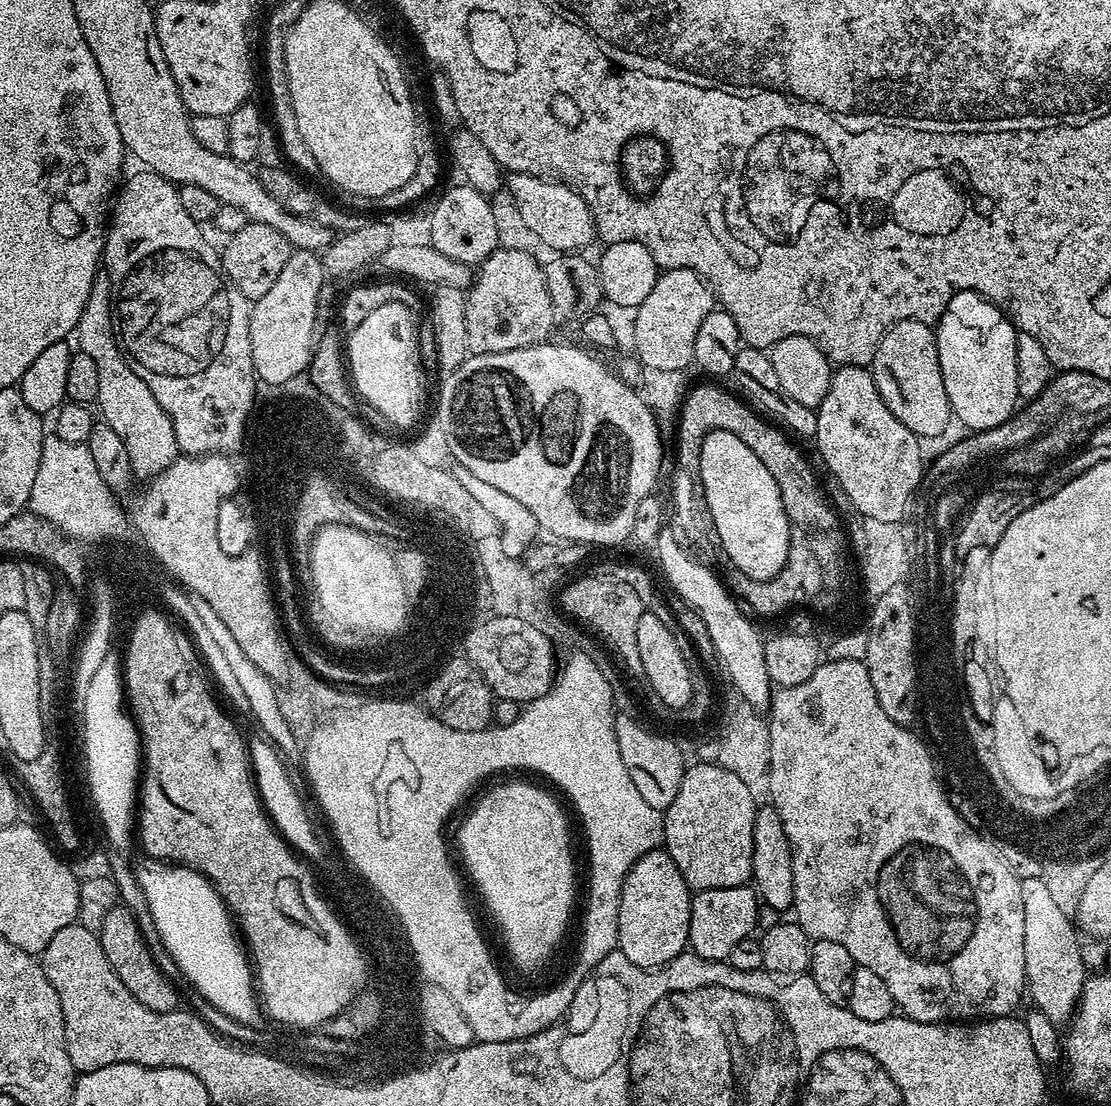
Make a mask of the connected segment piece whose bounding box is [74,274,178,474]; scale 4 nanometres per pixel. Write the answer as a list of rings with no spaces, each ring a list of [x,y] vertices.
[[[97,275],[94,286],[90,286],[90,298],[86,298],[86,306],[82,306],[82,318],[78,318],[74,340],[77,340],[79,351],[90,354],[98,365],[98,386],[100,398],[98,412],[108,425],[124,439],[128,451],[128,463],[133,469],[151,474],[163,474],[172,467],[178,455],[174,426],[158,406],[158,398],[150,394],[150,386],[130,370],[126,358],[122,354],[120,344],[116,340],[116,330],[112,323],[112,287],[108,277]]]

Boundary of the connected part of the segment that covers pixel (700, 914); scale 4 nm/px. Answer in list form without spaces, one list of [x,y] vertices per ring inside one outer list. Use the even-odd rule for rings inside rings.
[[[748,884],[696,892],[690,906],[688,948],[691,955],[700,956],[704,960],[727,961],[736,943],[749,939],[757,931],[756,919],[760,906],[755,887]]]

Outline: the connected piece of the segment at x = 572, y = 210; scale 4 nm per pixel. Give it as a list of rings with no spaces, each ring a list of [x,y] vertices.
[[[513,172],[507,177],[506,192],[509,192],[511,203],[516,204],[518,213],[522,214],[526,226],[534,230],[541,239],[545,249],[556,254],[572,254],[577,250],[591,245],[597,239],[596,225],[592,222],[592,211],[586,206],[586,202],[576,193],[576,189],[568,184],[561,184],[558,180],[543,176],[531,176],[525,172]]]

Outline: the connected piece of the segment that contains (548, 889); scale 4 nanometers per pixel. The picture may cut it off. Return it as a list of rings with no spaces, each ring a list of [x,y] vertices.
[[[500,784],[490,789],[473,806],[472,813],[460,828],[460,852],[489,914],[500,927],[500,936],[504,939],[509,958],[520,968],[536,968],[546,963],[568,928],[572,899],[576,896],[576,872],[572,869],[568,820],[559,802],[550,793],[532,784]]]

